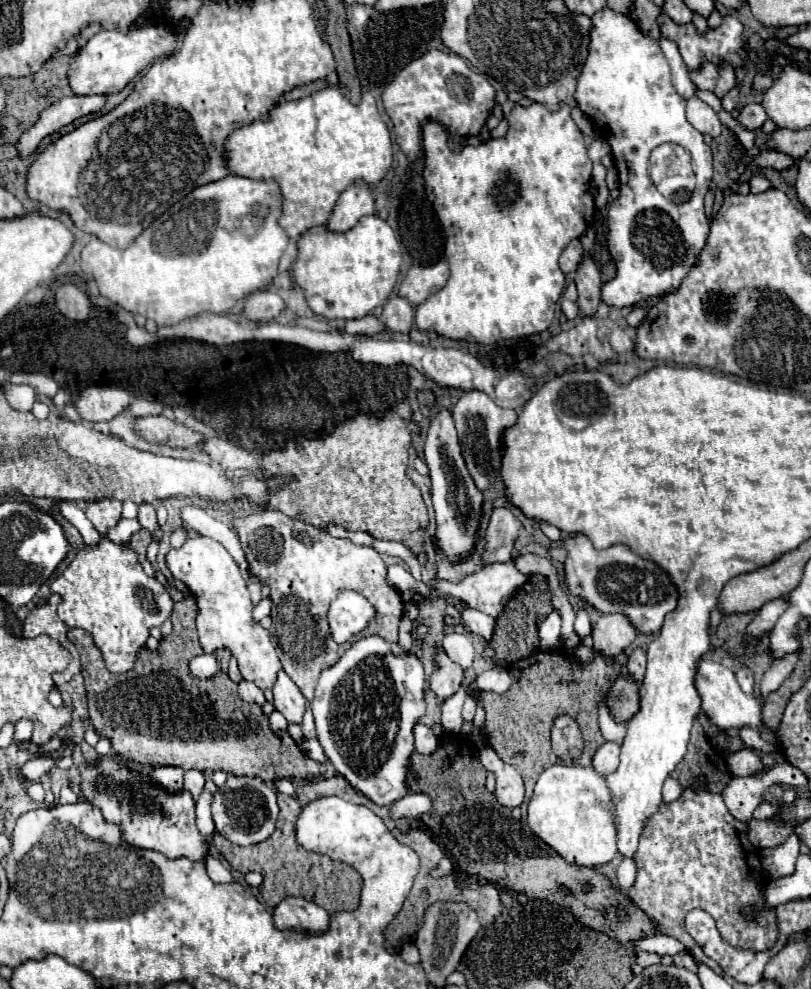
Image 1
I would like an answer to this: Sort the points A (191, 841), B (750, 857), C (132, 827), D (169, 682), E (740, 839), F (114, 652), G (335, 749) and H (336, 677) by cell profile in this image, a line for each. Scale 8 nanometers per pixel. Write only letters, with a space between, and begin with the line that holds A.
A C
B E
D
F
G H

